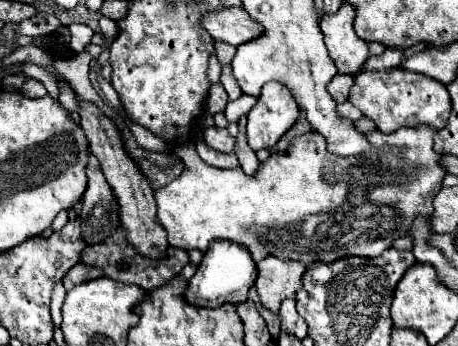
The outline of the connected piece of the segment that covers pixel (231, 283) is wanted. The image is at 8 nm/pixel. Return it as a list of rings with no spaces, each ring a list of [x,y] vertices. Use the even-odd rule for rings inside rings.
[[[214,240],[204,254],[196,274],[188,282],[188,288],[184,292],[184,298],[192,306],[204,306],[204,308],[218,308],[226,302],[236,304],[244,302],[248,298],[248,290],[254,284],[256,276],[256,264],[250,258],[250,252],[238,244],[230,244],[228,240]]]

